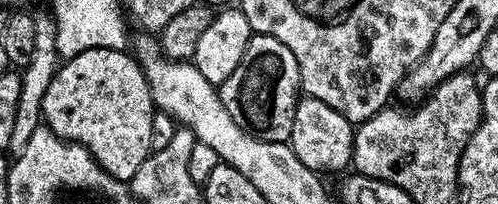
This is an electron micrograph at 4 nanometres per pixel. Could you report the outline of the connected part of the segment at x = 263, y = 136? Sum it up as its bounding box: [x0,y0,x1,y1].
[220,33,300,143]

